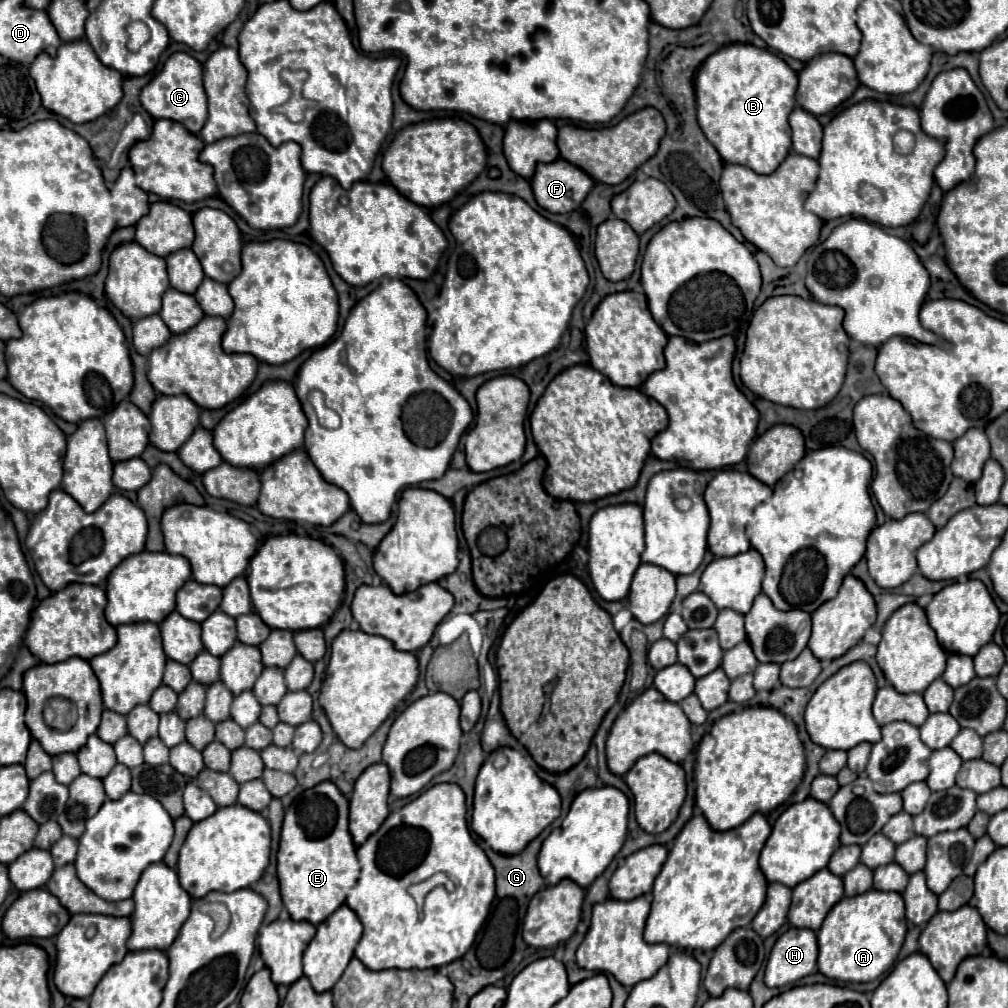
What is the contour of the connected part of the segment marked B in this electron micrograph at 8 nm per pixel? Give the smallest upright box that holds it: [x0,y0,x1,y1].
[696,44,796,174]

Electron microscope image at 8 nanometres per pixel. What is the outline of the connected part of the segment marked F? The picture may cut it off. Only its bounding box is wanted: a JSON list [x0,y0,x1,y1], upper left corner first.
[530,158,594,214]

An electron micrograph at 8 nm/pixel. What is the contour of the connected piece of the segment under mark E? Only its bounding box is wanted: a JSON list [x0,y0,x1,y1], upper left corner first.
[278,782,358,926]

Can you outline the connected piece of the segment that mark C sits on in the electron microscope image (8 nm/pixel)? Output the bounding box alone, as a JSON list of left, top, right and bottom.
[140,52,208,134]

